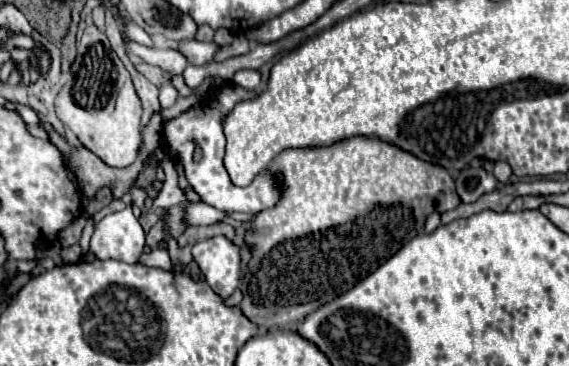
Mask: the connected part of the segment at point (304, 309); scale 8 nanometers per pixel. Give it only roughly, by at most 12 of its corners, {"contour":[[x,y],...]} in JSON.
{"contour":[[382,139],[280,151],[240,311],[294,327],[458,207]]}

